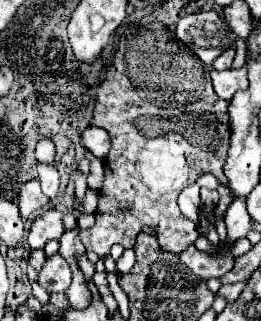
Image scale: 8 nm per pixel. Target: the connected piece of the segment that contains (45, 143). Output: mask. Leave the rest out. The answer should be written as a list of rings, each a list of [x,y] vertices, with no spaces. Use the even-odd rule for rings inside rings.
[[[41,139],[37,143],[37,161],[53,163],[55,161],[55,145],[51,139]]]

